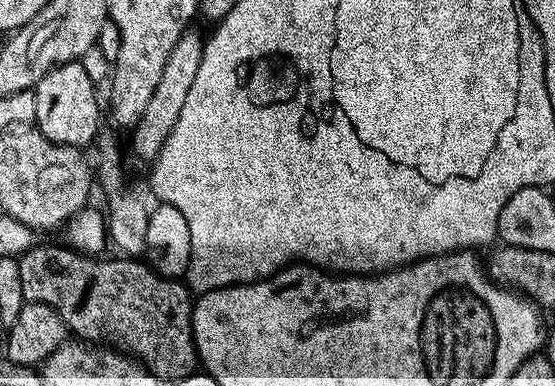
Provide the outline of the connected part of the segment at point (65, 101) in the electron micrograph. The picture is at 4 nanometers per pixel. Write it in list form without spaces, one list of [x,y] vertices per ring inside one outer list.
[[[81,62],[62,64],[59,68],[53,68],[48,74],[44,74],[44,78],[40,78],[40,82],[32,89],[36,98],[36,131],[44,134],[44,138],[52,142],[79,150],[85,149],[85,144],[93,145],[99,135],[97,132],[100,114],[94,83],[94,80],[88,78],[88,74],[84,74]]]

